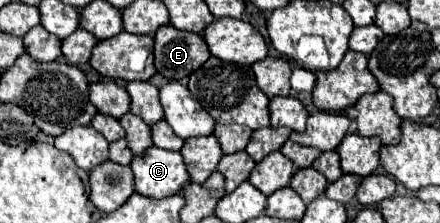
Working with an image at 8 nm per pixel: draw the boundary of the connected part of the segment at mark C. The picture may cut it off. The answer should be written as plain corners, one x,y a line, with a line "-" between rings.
152,146
144,154
134,156
130,166
136,178
136,192
148,198
166,198
178,194
190,182
180,152

